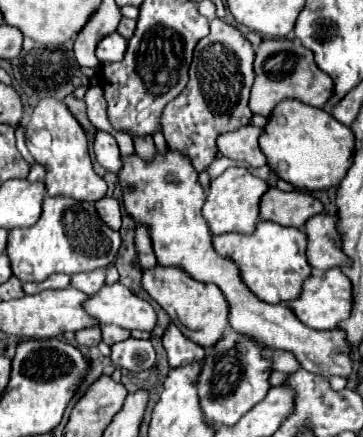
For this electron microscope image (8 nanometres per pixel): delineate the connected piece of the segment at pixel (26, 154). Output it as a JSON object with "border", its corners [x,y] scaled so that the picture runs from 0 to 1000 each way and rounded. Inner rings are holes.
{"border":[[[61,281],[44,286],[44,336],[50,336],[50,346],[61,350],[61,359],[66,359],[77,373],[94,373],[94,359],[83,355],[83,346],[77,346],[77,336],[72,336],[72,327],[66,327],[66,286],[61,286]]]}

